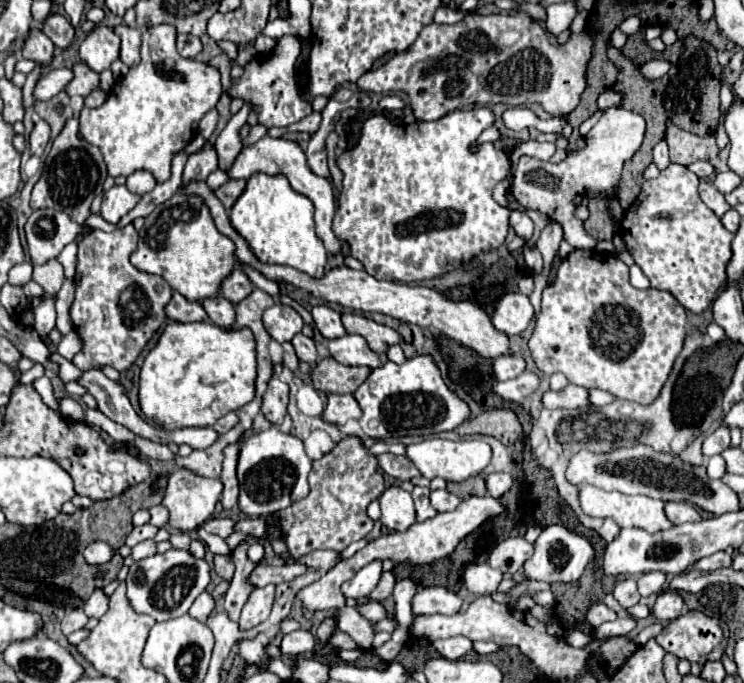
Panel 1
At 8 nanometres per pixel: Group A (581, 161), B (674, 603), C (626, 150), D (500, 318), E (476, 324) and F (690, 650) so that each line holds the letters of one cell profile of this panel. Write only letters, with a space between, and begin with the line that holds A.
A C
B
D
E
F

